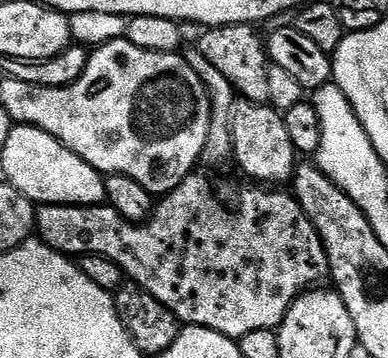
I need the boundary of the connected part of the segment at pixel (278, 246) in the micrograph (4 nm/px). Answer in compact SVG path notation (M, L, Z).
M199 175L186 176L181 182L181 186L177 186L172 192L168 192L166 196L162 197L156 203L155 211L142 222L127 220L121 214L117 214L117 210L110 206L44 204L35 213L38 239L48 244L53 251L62 252L65 256L72 258L100 256L101 258L109 258L109 262L117 262L117 266L122 270L124 277L132 285L144 288L146 292L153 294L153 298L157 298L157 302L161 302L161 306L169 306L169 310L173 310L173 314L179 319L180 325L192 324L193 326L208 328L209 330L217 330L217 334L230 336L236 342L245 334L253 334L253 330L278 329L279 325L283 323L285 314L291 309L291 304L294 300L303 295L312 286L328 279L327 251L323 245L323 239L319 237L313 222L309 222L305 210L301 210L299 201L295 199L290 191L284 190L279 186L247 186L251 188L241 189L236 194L235 201L232 204L223 204L222 198L215 193L215 188L211 185L210 178Z

